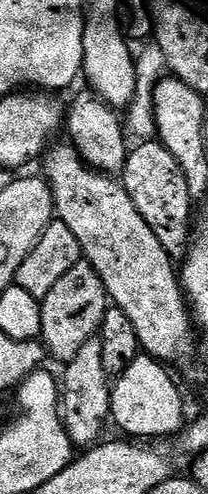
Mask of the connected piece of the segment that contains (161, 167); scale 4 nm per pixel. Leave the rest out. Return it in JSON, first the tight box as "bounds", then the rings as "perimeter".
{"bounds":[120,140,192,259],"perimeter":[[[157,140],[139,141],[129,151],[120,181],[125,186],[128,196],[132,196],[132,204],[136,204],[140,216],[144,216],[148,228],[156,232],[156,240],[164,244],[171,258],[181,259],[192,237],[192,199],[188,192],[188,180],[184,180],[184,172],[180,172],[176,156],[172,156],[172,152],[168,152],[168,148],[164,148]]]}

